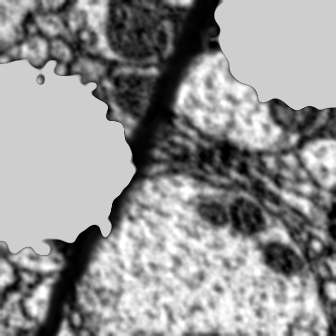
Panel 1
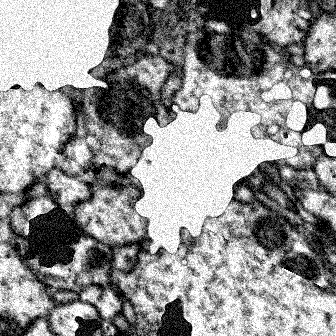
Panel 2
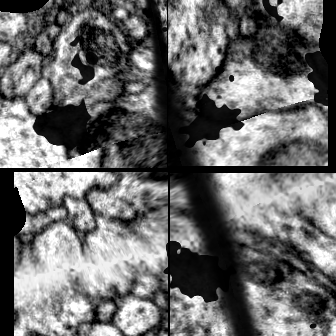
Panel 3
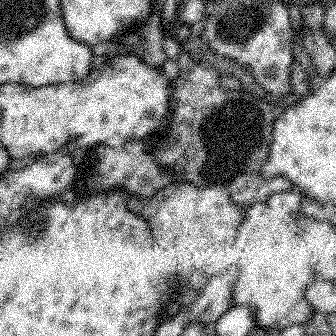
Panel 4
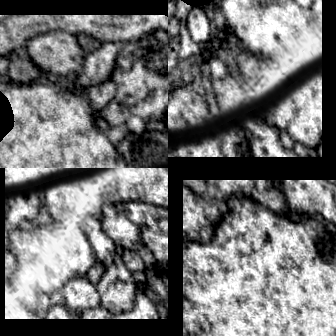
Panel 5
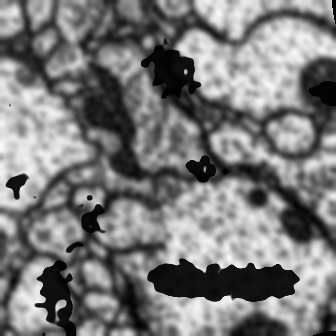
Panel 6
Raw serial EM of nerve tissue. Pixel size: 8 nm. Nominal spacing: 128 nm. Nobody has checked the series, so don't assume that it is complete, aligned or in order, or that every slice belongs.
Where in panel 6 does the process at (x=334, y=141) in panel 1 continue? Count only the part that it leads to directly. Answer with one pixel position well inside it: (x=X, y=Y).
(x=293, y=134)

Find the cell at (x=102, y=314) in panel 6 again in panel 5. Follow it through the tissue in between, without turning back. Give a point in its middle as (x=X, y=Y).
(x=133, y=260)

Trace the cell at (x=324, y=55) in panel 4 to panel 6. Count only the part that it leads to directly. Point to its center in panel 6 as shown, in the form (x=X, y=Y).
(x=40, y=8)

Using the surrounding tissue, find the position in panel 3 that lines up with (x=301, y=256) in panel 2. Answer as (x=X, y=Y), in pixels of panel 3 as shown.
(x=302, y=291)

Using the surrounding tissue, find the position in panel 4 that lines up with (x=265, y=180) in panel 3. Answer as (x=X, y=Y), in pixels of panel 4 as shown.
(x=15, y=121)

